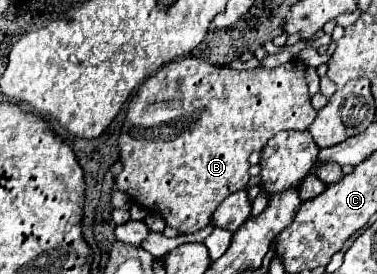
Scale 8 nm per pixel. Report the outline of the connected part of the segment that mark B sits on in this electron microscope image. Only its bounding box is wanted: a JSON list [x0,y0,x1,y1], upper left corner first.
[116,58,318,234]

